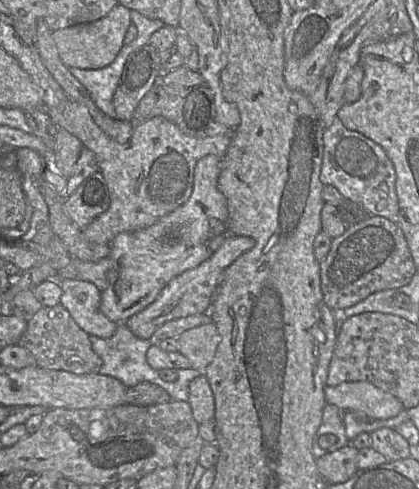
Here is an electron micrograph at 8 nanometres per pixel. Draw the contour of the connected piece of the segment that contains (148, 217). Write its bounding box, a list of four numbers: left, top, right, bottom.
[58,97,232,244]

